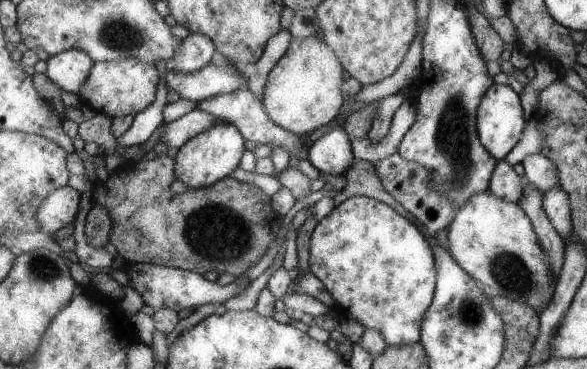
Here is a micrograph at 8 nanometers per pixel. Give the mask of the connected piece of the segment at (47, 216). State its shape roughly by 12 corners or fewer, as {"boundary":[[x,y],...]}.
{"boundary":[[59,187],[38,208],[38,231],[52,236],[74,220],[80,193]]}

